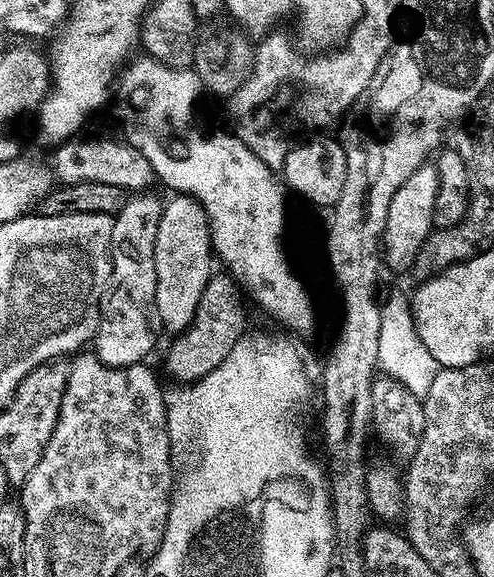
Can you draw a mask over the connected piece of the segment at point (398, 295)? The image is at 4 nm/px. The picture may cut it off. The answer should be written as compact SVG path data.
M395 287L387 295L387 299L381 303L379 325L379 363L380 370L399 380L411 393L425 398L431 384L435 381L441 368L431 357L427 347L418 335L417 326L414 325L411 299L406 293Z

